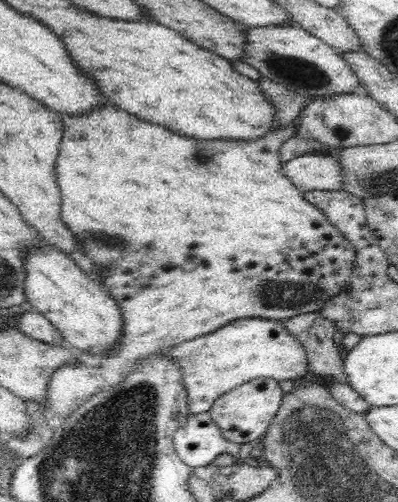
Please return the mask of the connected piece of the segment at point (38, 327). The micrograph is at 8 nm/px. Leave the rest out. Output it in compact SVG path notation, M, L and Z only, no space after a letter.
M29 310L18 315L16 327L22 333L28 334L32 339L48 342L54 346L60 346L64 341L61 333L57 331L56 326L48 321L44 314L35 310Z

